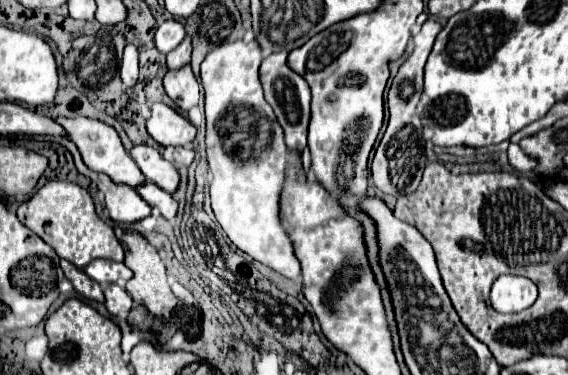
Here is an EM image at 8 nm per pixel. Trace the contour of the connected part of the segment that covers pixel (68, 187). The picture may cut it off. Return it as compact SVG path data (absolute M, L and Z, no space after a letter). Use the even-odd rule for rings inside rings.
M51 180L41 186L27 202L17 208L19 220L55 248L59 258L69 260L77 268L85 268L95 258L109 258L115 262L124 261L123 246L113 234L113 228L105 224L97 214L93 200L85 188L67 180Z

